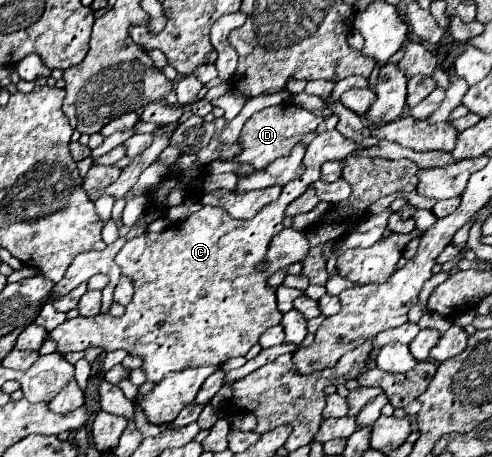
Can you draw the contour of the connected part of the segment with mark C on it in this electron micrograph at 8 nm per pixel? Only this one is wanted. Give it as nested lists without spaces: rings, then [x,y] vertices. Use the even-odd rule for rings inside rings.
[[[336,129],[326,131],[326,133],[320,133],[320,135],[308,145],[308,149],[306,149],[306,155],[304,155],[306,171],[304,171],[304,175],[298,177],[298,179],[294,179],[294,181],[288,181],[288,183],[282,187],[280,197],[278,197],[276,201],[272,201],[270,205],[264,205],[264,207],[256,213],[254,219],[248,219],[248,221],[244,221],[244,219],[234,219],[234,217],[230,217],[228,211],[222,209],[222,207],[204,205],[200,211],[192,213],[192,215],[190,215],[188,219],[184,219],[184,221],[174,223],[172,227],[168,227],[168,229],[162,231],[162,233],[148,233],[148,231],[146,231],[144,235],[140,235],[140,237],[136,237],[136,239],[130,239],[130,241],[120,249],[120,253],[116,255],[116,263],[120,265],[122,275],[130,277],[132,283],[134,283],[134,299],[130,301],[130,305],[126,305],[124,315],[122,315],[122,317],[112,317],[110,313],[100,313],[100,315],[96,315],[96,317],[76,317],[76,319],[72,319],[72,321],[62,323],[62,325],[56,327],[54,331],[50,331],[50,337],[58,343],[58,349],[56,349],[56,351],[58,351],[58,353],[70,353],[70,351],[84,351],[84,349],[88,349],[88,347],[100,347],[100,349],[104,349],[104,351],[124,349],[128,355],[134,355],[134,357],[140,357],[140,359],[142,359],[142,367],[140,367],[140,369],[146,373],[146,381],[150,381],[150,383],[160,383],[170,371],[180,371],[180,369],[184,369],[184,367],[194,367],[194,365],[222,365],[224,361],[228,361],[228,359],[232,359],[232,357],[246,355],[248,349],[258,343],[258,337],[260,337],[268,327],[278,325],[280,319],[282,319],[282,313],[280,313],[278,307],[276,307],[276,289],[268,285],[268,271],[266,271],[266,269],[260,269],[258,263],[262,263],[262,261],[266,259],[266,253],[268,253],[268,247],[270,247],[272,237],[284,229],[282,221],[284,221],[284,217],[286,217],[286,215],[284,215],[286,207],[288,207],[294,199],[298,199],[314,181],[320,179],[320,167],[322,167],[322,163],[326,163],[326,161],[342,161],[342,159],[344,159],[346,155],[350,155],[352,151],[356,151],[356,143],[350,141],[350,139],[346,139],[346,137],[342,137]]]

